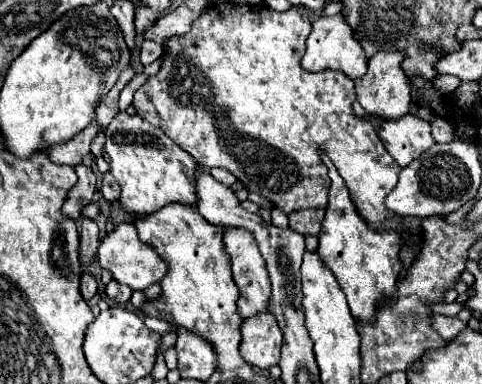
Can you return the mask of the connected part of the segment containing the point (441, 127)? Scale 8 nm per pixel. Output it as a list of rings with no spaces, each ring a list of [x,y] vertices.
[[[436,117],[430,121],[432,125],[432,137],[436,143],[448,143],[452,141],[452,123],[442,119],[442,117]]]

